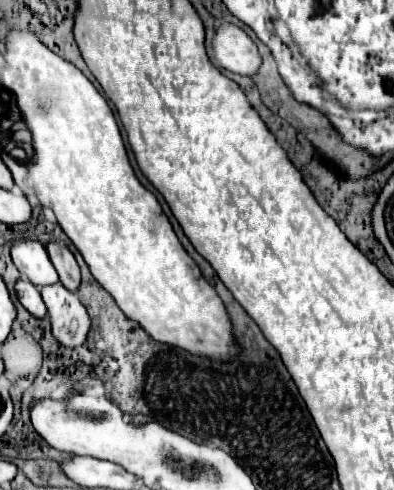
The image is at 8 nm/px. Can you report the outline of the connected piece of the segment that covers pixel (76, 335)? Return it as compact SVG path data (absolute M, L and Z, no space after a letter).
M61 284L43 286L41 296L47 306L51 332L57 342L65 348L83 346L91 330L91 318L79 298Z

